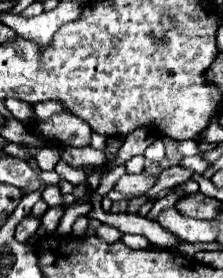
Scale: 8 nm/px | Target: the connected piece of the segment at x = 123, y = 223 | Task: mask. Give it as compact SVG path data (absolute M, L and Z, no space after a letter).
M92 196L92 210L86 214L88 218L94 218L102 224L114 226L120 232L128 232L128 234L140 234L144 236L150 244L156 246L166 246L166 248L174 248L180 242L172 240L172 236L168 236L168 232L164 232L164 228L160 228L154 220L148 220L144 216L138 214L112 214L112 212L104 212L100 206L102 196Z

